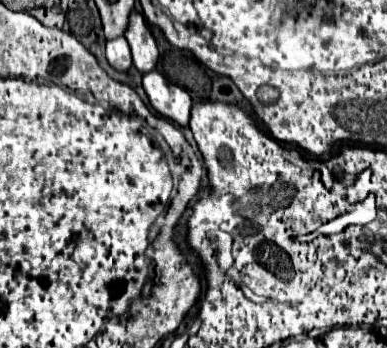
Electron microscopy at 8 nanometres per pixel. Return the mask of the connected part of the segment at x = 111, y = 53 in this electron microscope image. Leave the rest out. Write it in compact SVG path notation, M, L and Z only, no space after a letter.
M125 37L107 41L107 61L117 71L127 71L133 65L129 43L127 43Z

